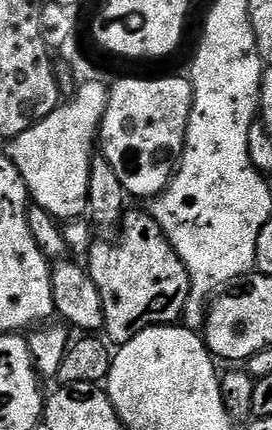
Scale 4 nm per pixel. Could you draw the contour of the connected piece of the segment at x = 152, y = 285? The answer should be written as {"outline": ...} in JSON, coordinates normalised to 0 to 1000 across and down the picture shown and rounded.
{"outline":[[[456,493],[430,547],[426,560],[364,560],[338,574],[313,623],[371,677],[390,791],[441,805],[566,756],[647,753],[688,719],[702,651],[680,612],[551,493]]]}

